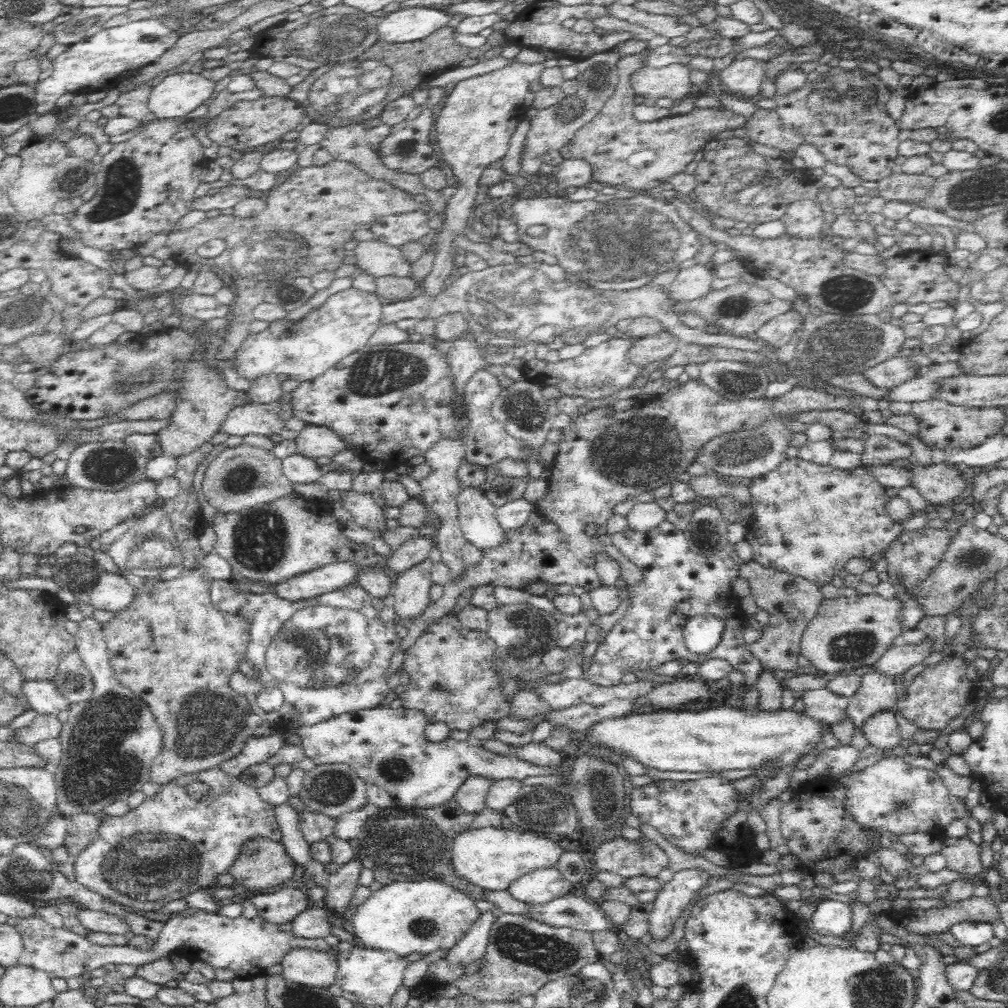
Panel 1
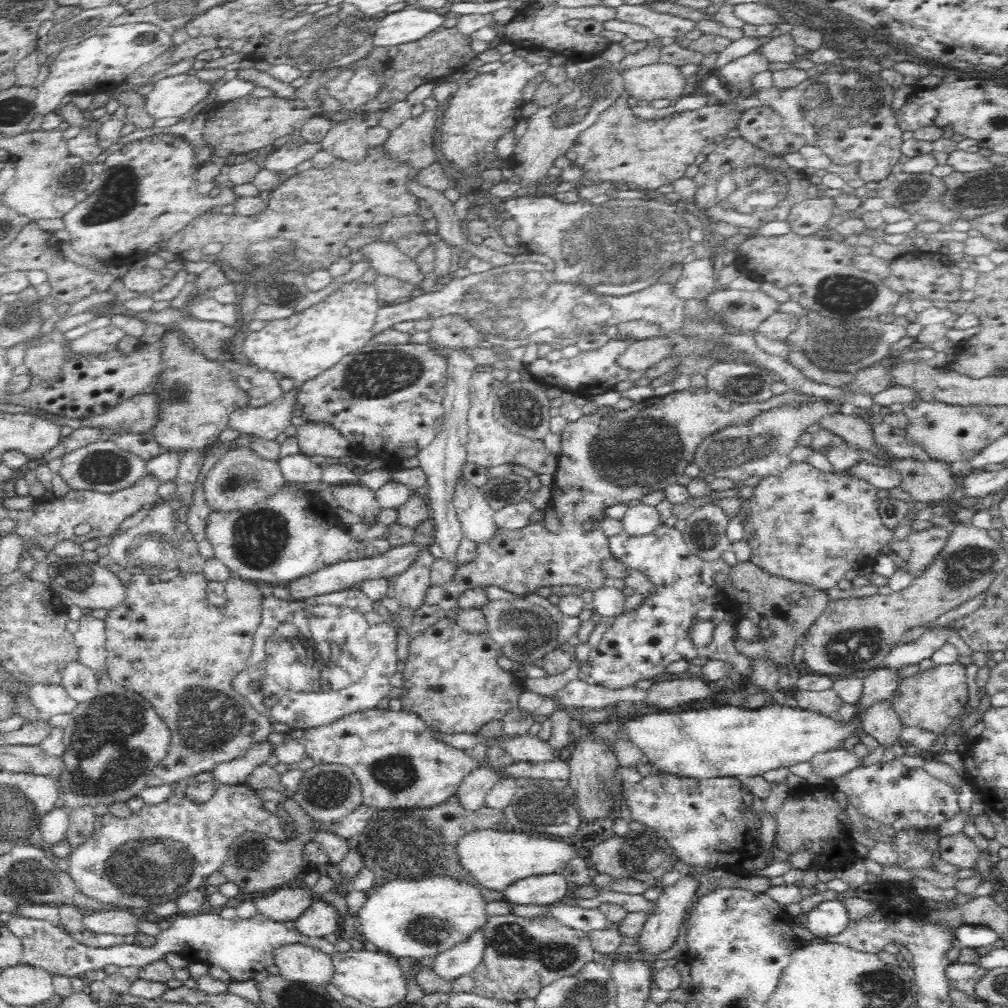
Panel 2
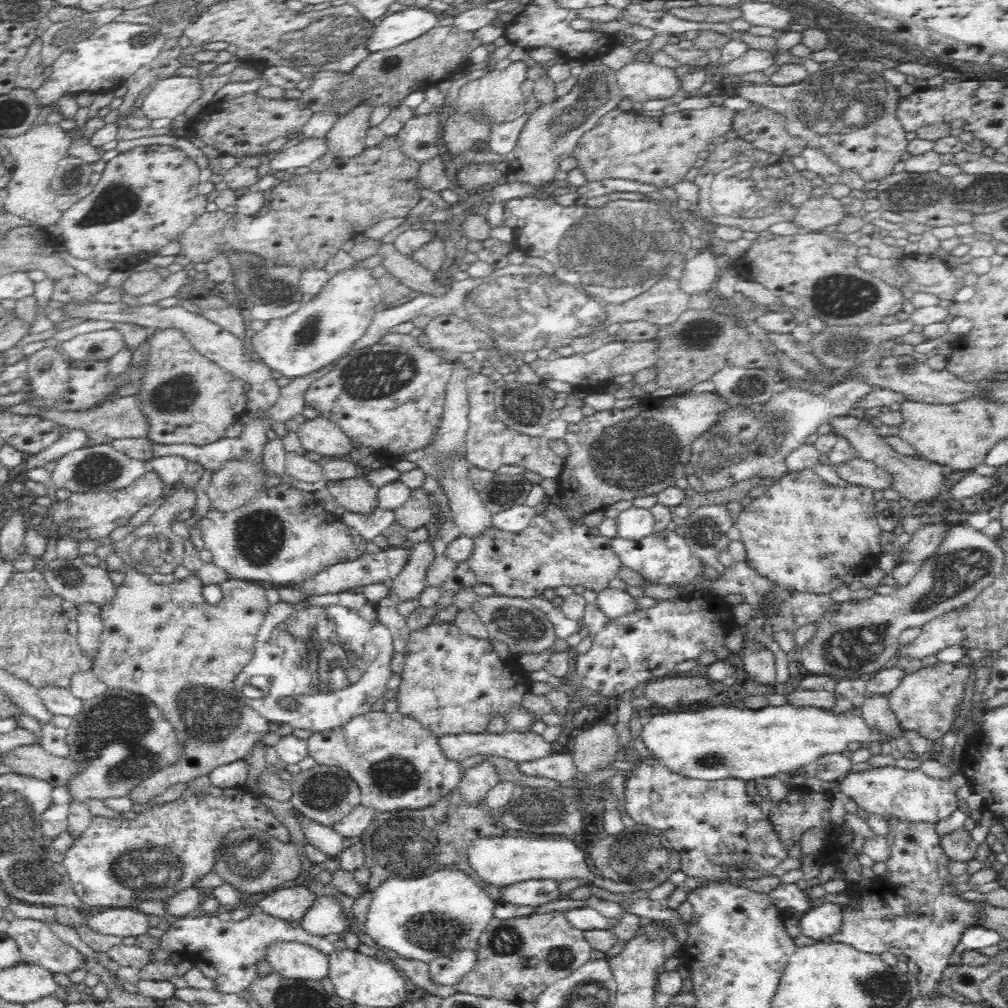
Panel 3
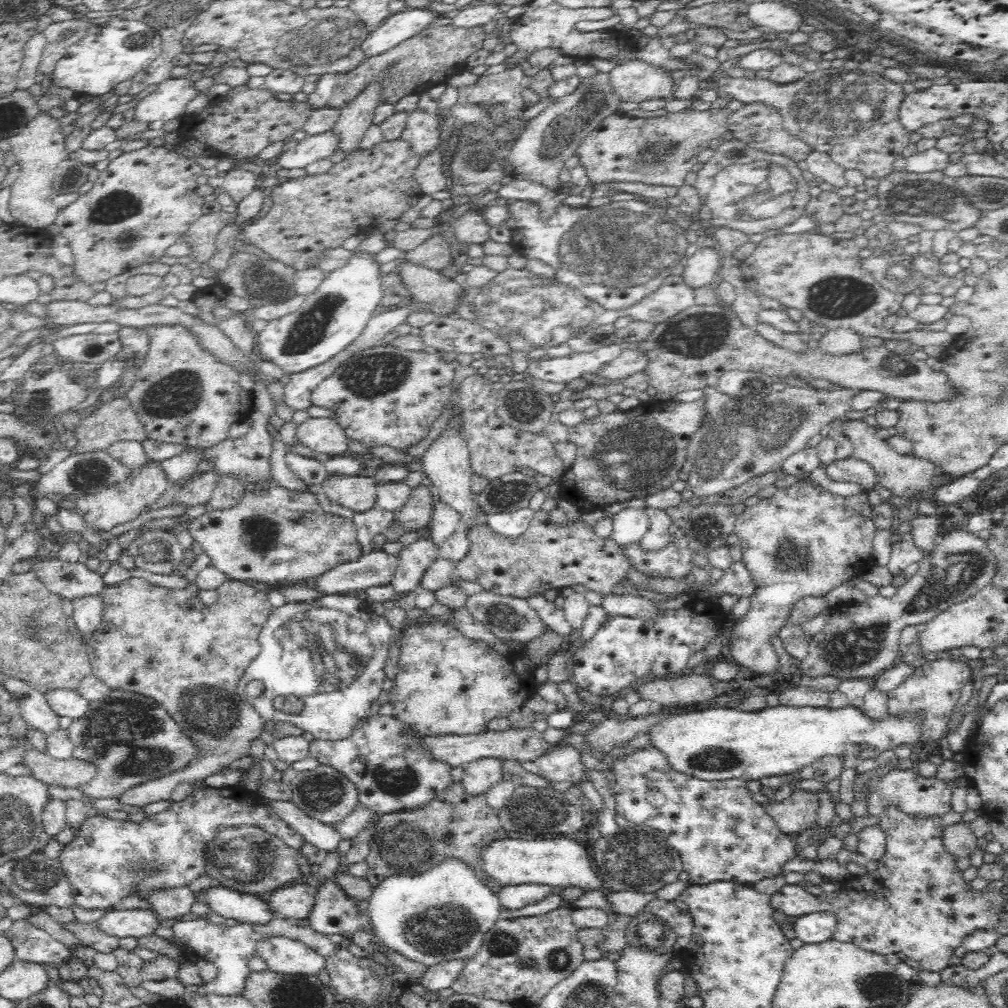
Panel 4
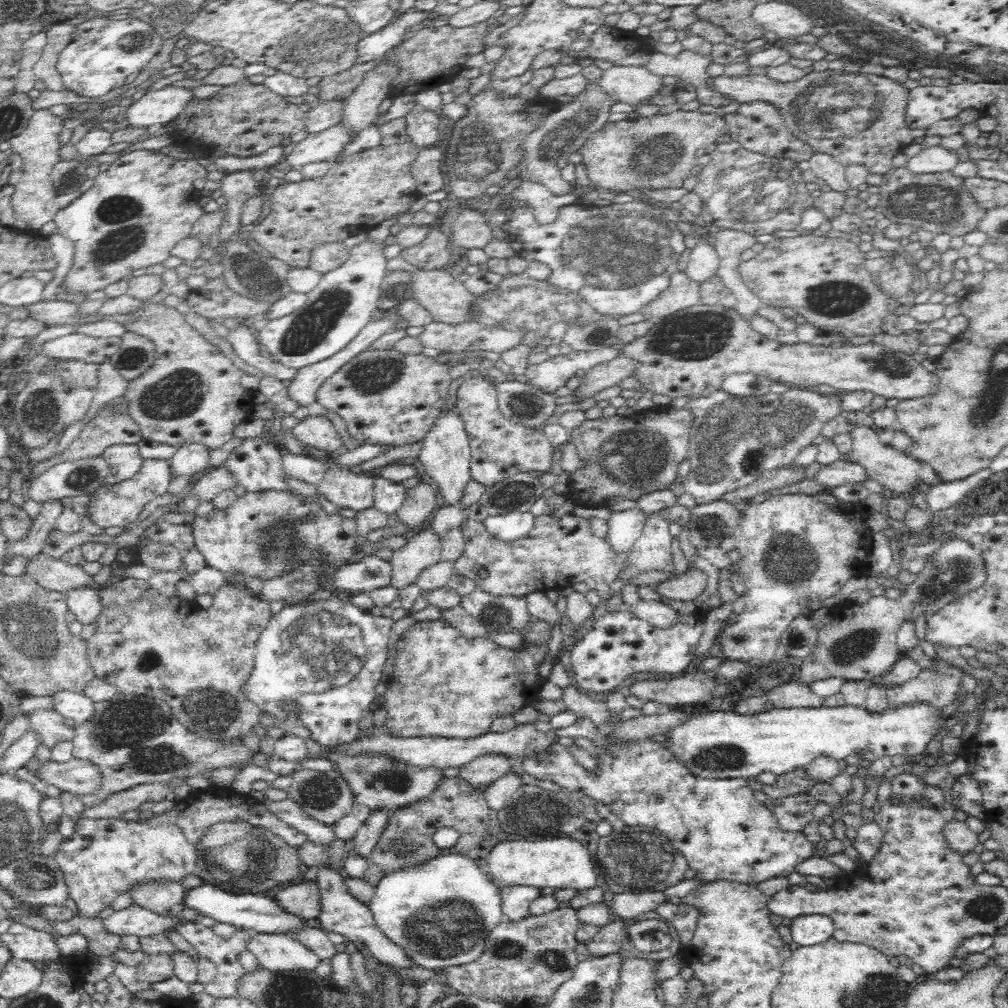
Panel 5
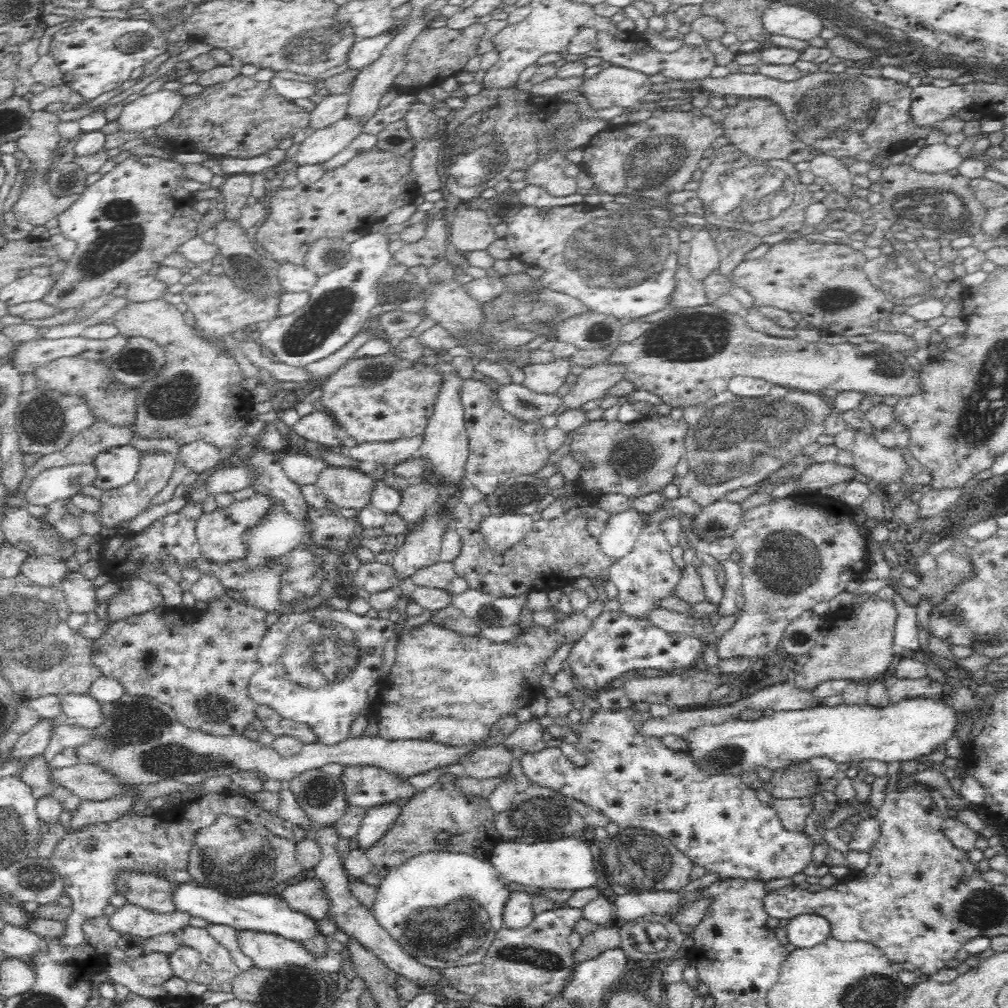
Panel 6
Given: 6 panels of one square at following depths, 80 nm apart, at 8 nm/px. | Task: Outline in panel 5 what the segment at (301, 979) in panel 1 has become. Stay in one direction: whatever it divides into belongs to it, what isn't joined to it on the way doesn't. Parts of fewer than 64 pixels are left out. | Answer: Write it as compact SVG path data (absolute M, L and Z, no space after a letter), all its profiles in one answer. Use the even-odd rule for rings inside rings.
M258 933L248 940L247 950L258 959L260 968L269 971L314 971L321 961L307 946L284 934Z

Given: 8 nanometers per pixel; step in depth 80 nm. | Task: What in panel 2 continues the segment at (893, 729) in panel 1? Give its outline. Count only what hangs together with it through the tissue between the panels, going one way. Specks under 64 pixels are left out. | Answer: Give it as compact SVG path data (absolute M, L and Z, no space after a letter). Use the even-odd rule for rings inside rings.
M876 702L871 708L864 709L861 725L868 736L885 748L901 742L903 726L889 702Z

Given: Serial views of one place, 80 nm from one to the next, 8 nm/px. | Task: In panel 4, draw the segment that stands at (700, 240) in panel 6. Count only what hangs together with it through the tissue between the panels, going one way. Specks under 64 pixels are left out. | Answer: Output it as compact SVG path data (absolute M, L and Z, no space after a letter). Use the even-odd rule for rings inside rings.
M700 248L683 260L685 270L682 277L688 287L695 290L718 281L720 257L714 248Z

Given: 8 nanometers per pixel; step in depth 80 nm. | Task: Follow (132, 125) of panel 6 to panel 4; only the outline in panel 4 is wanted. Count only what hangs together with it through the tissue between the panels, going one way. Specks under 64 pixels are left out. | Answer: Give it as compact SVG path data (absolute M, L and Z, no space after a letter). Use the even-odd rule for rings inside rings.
M185 77L170 78L160 82L155 91L140 99L134 107L133 118L140 122L172 120L184 117L186 105L199 95L194 82Z

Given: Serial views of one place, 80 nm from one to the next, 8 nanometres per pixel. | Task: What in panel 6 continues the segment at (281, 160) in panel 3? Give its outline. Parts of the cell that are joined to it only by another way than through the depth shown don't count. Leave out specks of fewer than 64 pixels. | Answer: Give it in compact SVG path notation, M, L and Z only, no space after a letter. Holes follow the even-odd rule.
M348 114L326 128L315 130L300 144L295 156L299 166L322 164L344 150L358 134L364 133L362 123Z

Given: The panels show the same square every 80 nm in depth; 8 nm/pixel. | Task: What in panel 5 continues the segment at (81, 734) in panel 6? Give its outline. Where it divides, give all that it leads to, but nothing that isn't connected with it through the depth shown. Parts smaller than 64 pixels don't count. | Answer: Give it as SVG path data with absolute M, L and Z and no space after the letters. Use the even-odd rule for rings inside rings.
M56 710L53 712L35 711L28 714L31 730L40 734L43 744L51 751L60 742L73 741L75 727L66 726L65 719Z

